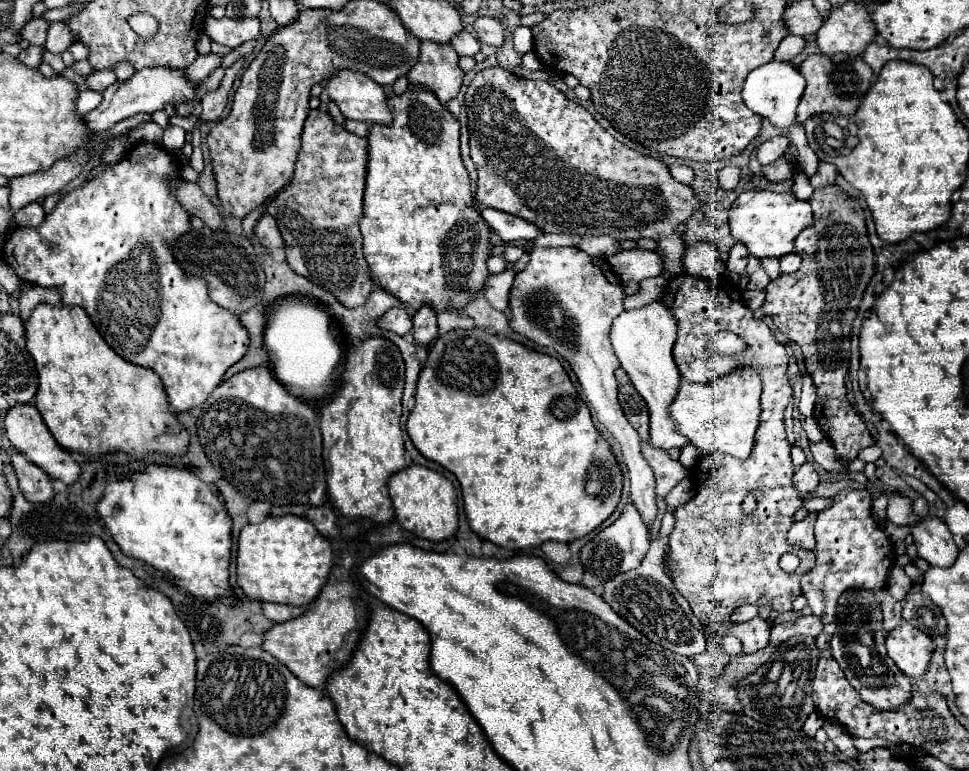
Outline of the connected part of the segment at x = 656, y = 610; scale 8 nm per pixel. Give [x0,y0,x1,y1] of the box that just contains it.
[603,514,703,656]

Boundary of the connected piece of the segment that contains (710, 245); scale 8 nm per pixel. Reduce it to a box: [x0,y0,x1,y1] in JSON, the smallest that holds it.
[683,240,725,278]

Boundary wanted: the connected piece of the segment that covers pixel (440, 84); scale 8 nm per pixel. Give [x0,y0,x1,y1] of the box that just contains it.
[407,40,463,104]

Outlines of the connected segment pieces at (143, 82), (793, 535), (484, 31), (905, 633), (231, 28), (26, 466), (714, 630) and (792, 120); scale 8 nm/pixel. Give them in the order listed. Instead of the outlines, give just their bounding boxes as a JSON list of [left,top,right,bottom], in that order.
[[83,68,197,136],[787,512,815,550],[473,18,503,46],[885,622,935,678],[205,16,259,48],[11,452,53,502],[703,618,771,656],[741,60,819,176]]

